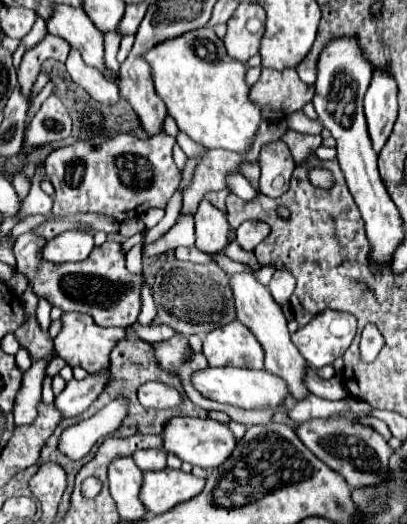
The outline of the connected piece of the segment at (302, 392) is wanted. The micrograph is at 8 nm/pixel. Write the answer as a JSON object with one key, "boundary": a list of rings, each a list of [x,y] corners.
{"boundary":[[[243,272],[243,274],[229,274],[229,284],[235,296],[235,312],[237,312],[237,320],[241,324],[245,324],[251,334],[259,340],[259,344],[265,350],[265,370],[283,378],[287,382],[287,388],[291,392],[291,398],[295,402],[307,398],[311,392],[307,390],[305,378],[309,372],[309,364],[307,360],[301,356],[301,352],[295,348],[295,344],[291,342],[289,330],[287,330],[287,320],[281,312],[281,308],[275,304],[273,296],[269,294],[267,286],[259,284],[259,280],[255,280],[255,276],[251,272]]]}

